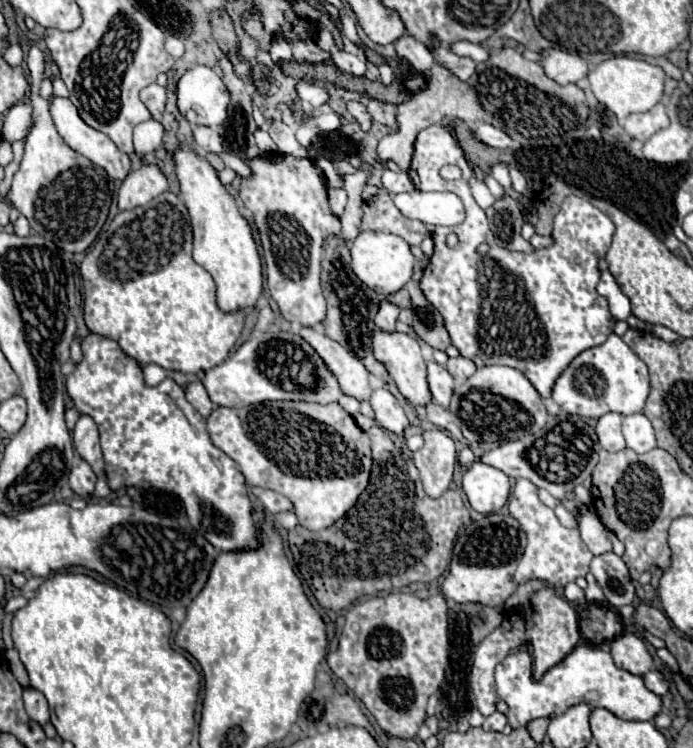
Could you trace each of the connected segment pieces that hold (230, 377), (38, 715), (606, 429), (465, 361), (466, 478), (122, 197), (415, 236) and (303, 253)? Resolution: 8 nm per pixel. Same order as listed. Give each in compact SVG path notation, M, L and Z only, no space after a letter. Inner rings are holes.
M251 338L247 340L237 352L233 352L223 364L215 366L213 370L205 372L201 382L205 384L209 398L217 404L217 406L233 406L233 408L243 408L249 404L259 404L265 400L305 400L305 402L319 402L319 404L329 404L335 402L341 392L337 378L329 372L329 374L321 374L321 378L325 378L325 390L315 390L315 392L307 392L307 390L299 390L299 392L287 392L281 386L273 384L261 370L259 370L259 348L263 346L261 340Z
M27 688L23 690L23 700L25 700L25 710L31 720L35 720L39 726L45 726L49 722L49 710L47 710L47 700L39 690Z
M609 412L597 420L597 436L599 444L609 452L619 452L625 448L625 438L621 434L623 416L617 412Z
M463 356L449 358L445 366L447 366L447 370L453 378L469 378L469 374L473 374L477 370L475 362L469 360L469 358L463 358Z
M475 462L463 472L463 492L471 508L481 514L499 512L507 504L509 488L509 476L483 462Z
M141 166L139 170L129 172L129 176L123 180L117 206L119 210L133 210L137 206L145 206L155 196L163 194L167 188L167 178L157 166Z
M379 188L379 192L363 204L361 230L397 234L407 244L421 244L427 234L427 226L423 222L409 220L395 208L393 198L385 188Z
M273 154L245 162L251 168L251 176L241 178L239 196L245 208L253 212L261 236L271 298L289 322L317 328L325 318L325 298L321 292L323 246L341 230L341 222L327 202L327 186L309 158Z

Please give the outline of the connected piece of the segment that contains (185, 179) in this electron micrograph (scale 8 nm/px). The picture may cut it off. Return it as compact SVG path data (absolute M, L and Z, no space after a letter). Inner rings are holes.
M177 150L177 178L181 182L181 200L185 202L193 226L193 260L201 264L217 284L217 306L225 314L255 308L263 292L261 258L257 254L251 226L239 214L233 198L219 182L217 172L193 150Z

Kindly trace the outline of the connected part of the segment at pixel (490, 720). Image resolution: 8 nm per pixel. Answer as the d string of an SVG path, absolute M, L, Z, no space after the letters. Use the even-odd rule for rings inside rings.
M493 712L491 716L487 716L485 718L485 722L483 722L483 730L497 730L497 732L501 732L503 728L505 728L505 724L507 724L507 718L505 718L505 714L501 714L501 712Z

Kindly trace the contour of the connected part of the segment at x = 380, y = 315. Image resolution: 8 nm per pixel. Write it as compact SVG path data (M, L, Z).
M383 302L381 304L381 310L377 312L377 326L383 330L383 332L395 332L395 322L397 322L397 316L399 316L399 308L393 306L391 302Z

